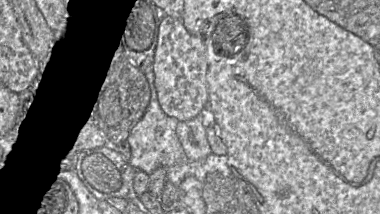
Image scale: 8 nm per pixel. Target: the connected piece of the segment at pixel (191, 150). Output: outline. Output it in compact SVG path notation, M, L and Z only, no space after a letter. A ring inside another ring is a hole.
M197 116L176 125L178 140L190 161L206 158L212 153L206 137L206 128Z

